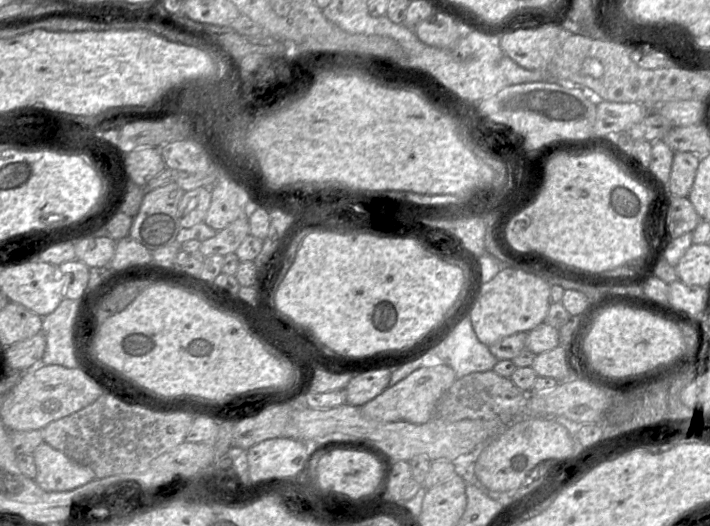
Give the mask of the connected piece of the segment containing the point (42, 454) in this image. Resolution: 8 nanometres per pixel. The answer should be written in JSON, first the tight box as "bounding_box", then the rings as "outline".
{"bounding_box":[32,442,94,492],"outline":[[[42,442],[32,453],[37,485],[47,492],[69,491],[94,480],[94,471]]]}

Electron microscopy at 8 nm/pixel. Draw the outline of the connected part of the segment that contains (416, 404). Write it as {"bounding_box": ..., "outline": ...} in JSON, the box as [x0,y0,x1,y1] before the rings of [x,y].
{"bounding_box":[362,365,455,423],"outline":[[[448,365],[418,368],[362,405],[362,414],[363,416],[386,422],[425,423],[433,418],[437,400],[453,384],[455,379],[454,370]]]}

